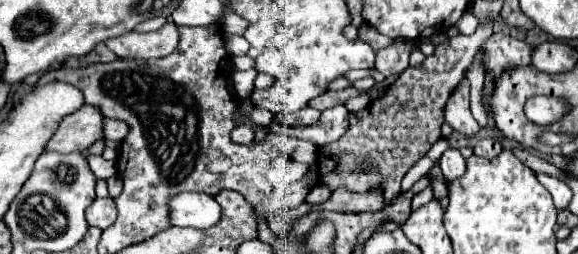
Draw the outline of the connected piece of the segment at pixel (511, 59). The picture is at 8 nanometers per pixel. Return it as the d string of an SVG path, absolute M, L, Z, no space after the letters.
M491 34L481 46L481 54L485 74L495 82L505 70L531 66L533 44L507 34Z

